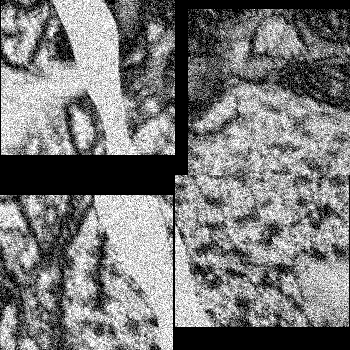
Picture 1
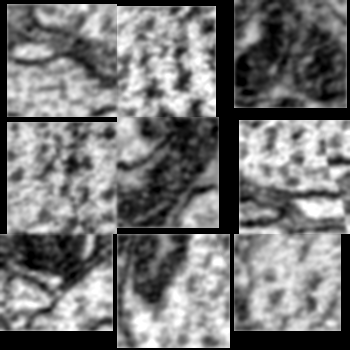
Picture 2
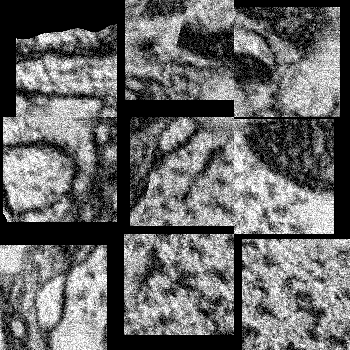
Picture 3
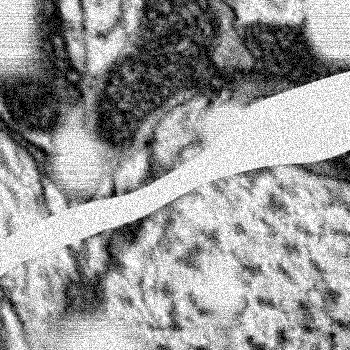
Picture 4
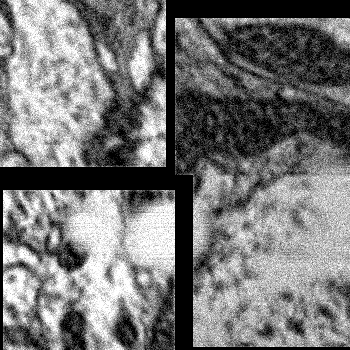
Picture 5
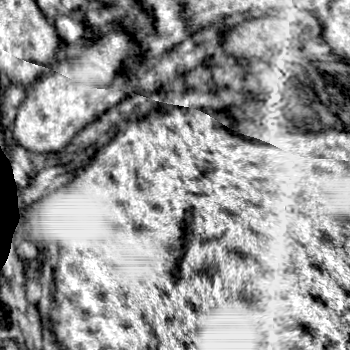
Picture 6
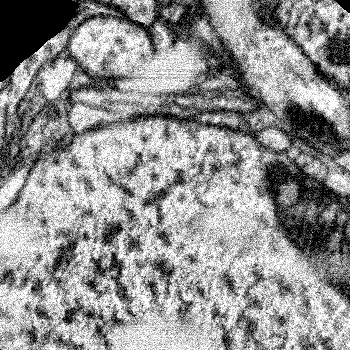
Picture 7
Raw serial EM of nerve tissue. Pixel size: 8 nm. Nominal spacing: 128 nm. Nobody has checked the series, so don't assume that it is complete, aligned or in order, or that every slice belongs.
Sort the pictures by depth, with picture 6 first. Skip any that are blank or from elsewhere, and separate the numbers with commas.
6, 7, 3, 1, 2, 4, 5

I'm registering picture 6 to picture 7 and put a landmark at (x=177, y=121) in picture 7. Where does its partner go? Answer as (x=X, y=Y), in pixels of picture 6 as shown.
(x=149, y=134)

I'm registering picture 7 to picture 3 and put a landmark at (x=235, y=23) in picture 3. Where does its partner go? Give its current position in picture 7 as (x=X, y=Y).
(x=333, y=79)

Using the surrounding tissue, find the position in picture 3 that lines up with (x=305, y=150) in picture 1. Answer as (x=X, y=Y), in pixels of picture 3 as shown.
(x=268, y=225)

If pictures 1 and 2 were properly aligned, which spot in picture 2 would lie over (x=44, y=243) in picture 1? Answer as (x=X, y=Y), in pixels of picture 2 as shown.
(x=84, y=100)

